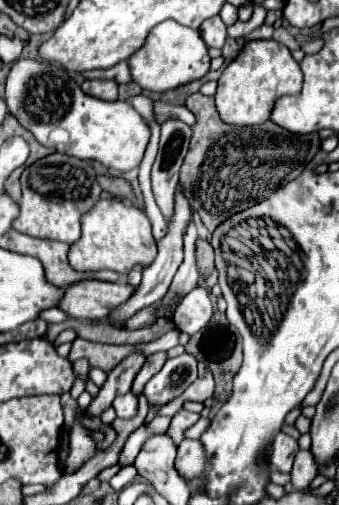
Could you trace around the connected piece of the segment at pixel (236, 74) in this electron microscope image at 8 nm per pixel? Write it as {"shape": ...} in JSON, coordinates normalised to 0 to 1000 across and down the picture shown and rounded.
{"shape":[[[805,77],[788,81],[735,81],[723,97],[664,133],[640,184],[634,212],[646,232],[676,248],[770,248],[794,240],[799,212],[811,212],[811,196],[841,188],[876,188],[888,172],[894,145],[882,125],[858,113],[858,101]]]}

